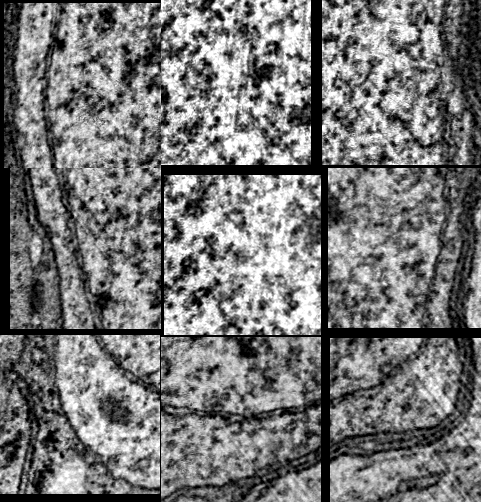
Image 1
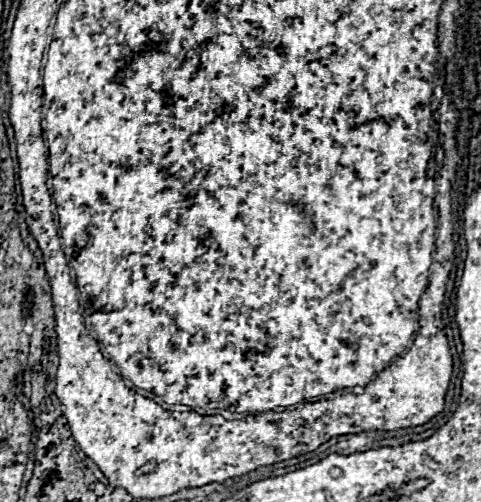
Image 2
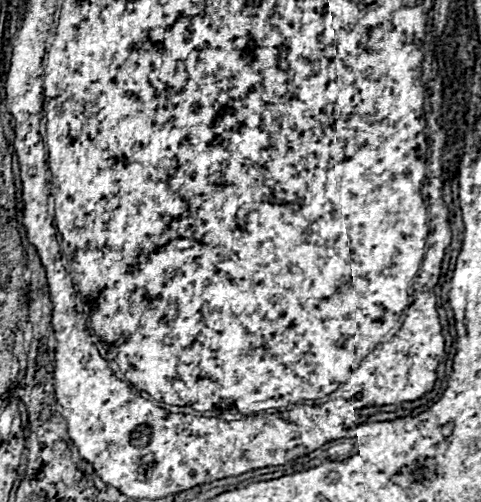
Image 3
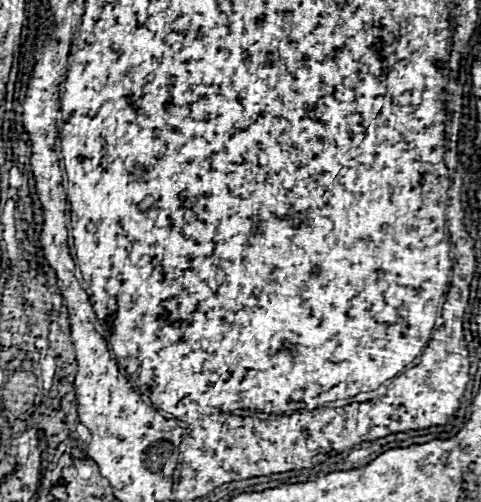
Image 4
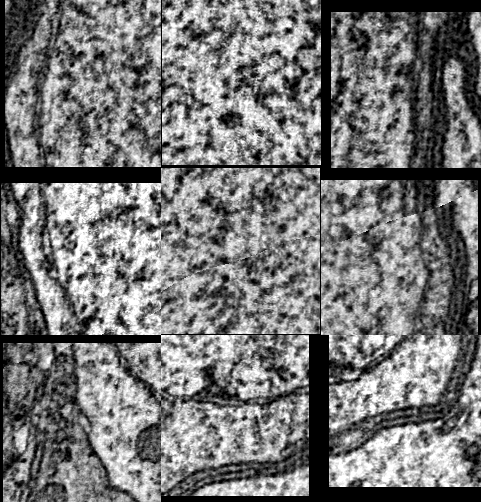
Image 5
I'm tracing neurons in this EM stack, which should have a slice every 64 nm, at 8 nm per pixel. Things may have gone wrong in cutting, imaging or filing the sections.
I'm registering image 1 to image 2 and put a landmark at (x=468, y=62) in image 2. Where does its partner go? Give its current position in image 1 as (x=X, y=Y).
(x=469, y=59)

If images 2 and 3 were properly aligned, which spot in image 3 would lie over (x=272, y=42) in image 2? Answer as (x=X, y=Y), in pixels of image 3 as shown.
(x=274, y=44)

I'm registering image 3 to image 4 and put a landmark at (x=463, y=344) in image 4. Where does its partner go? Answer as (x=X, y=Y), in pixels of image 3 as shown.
(x=434, y=318)

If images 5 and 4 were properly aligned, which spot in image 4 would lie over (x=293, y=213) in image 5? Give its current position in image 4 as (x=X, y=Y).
(x=328, y=214)

